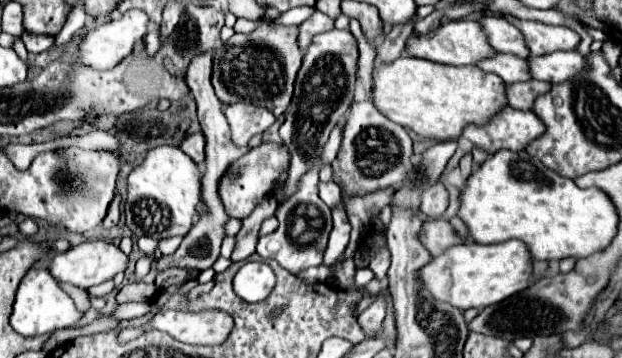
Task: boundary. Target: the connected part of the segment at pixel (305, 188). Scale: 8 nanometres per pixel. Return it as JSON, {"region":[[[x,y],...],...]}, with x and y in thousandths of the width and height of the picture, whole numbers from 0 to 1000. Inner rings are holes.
{"region":[[[545,344],[535,366],[529,394],[523,399],[523,416],[513,439],[513,455],[503,461],[477,511],[477,534],[449,573],[445,584],[445,612],[449,612],[449,634],[445,645],[426,656],[416,668],[413,679],[413,707],[423,723],[442,723],[455,751],[461,751],[465,763],[477,768],[481,757],[503,746],[503,740],[516,740],[519,712],[516,712],[516,662],[529,662],[532,645],[532,584],[513,556],[510,545],[510,522],[513,522],[513,478],[523,455],[532,455],[542,439],[545,422],[545,399],[548,399],[548,349]]]}

